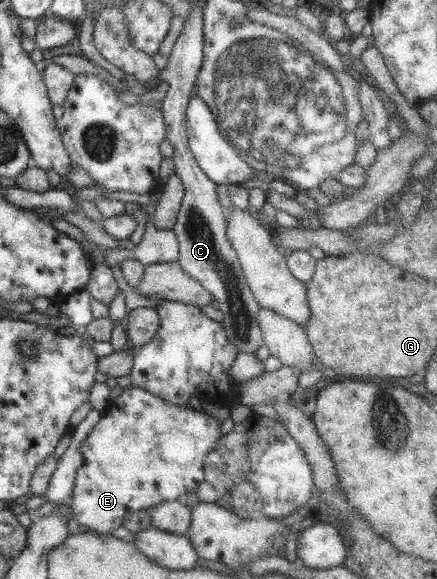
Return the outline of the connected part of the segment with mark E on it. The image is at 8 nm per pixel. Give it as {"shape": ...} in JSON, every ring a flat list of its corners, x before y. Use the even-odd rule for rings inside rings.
{"shape":[[132,386,124,388,120,396,111,399,106,410,101,413,100,420,90,429,89,435,78,445,77,449,80,453,82,464,79,466,78,470,76,470,71,498,68,500,70,502,69,508,73,514,72,519,75,521,75,524,85,526,89,532,94,532,96,535,106,535,112,532,112,530,116,530,116,528,121,525,123,518,130,512,144,509,150,511,152,507,161,502,172,502,175,501,178,496,186,494,186,492,195,492,196,486,205,480,202,472,203,459,212,450,215,442,221,437,220,424,220,420,210,417,210,415,199,409,196,404,190,407,186,405,175,405,167,403,164,399,159,399,157,396,151,395,149,392,146,392,146,390]]}

